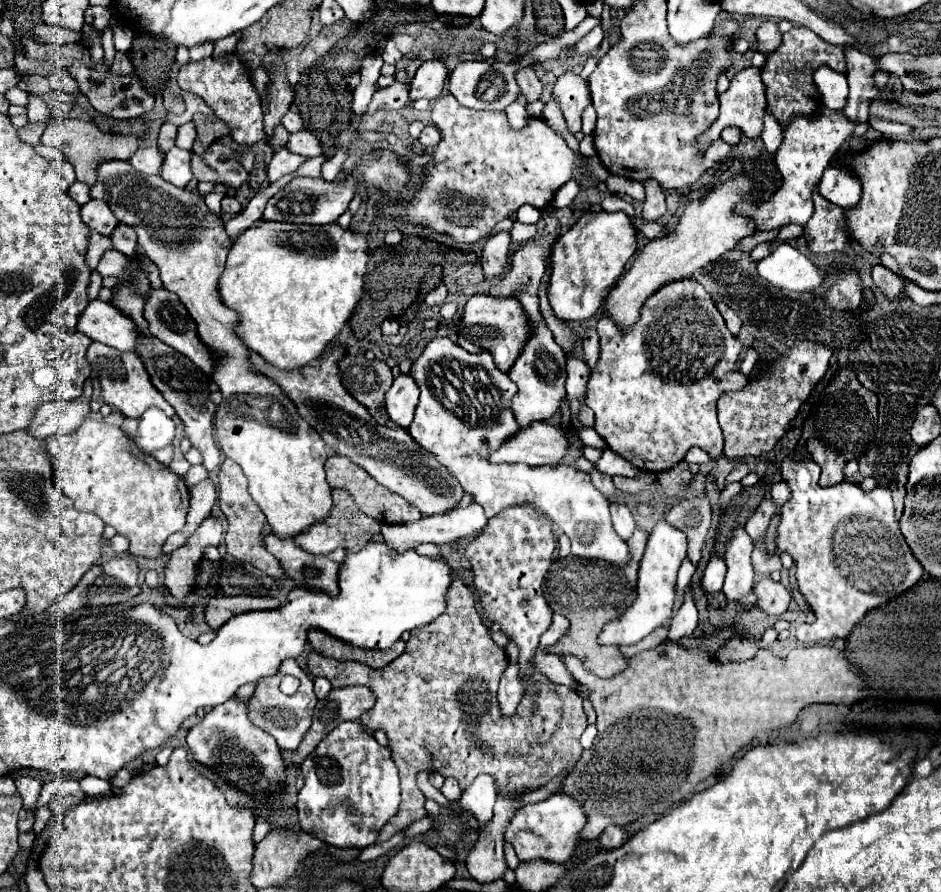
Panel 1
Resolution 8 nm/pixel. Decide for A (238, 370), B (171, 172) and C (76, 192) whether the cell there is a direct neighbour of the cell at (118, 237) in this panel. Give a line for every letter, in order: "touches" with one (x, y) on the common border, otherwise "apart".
A: touches (133, 230)
B: apart
C: apart

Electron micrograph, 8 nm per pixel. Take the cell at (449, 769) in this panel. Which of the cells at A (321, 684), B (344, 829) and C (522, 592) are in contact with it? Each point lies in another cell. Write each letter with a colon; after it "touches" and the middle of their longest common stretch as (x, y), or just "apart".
A: touches (325, 678)
B: touches (400, 791)
C: touches (482, 615)

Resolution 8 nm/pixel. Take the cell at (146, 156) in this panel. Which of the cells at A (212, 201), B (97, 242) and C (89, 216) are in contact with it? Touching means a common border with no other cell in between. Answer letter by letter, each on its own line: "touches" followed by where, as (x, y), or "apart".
A: apart
B: apart
C: apart

